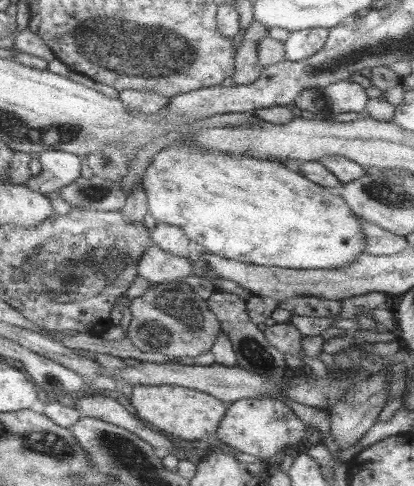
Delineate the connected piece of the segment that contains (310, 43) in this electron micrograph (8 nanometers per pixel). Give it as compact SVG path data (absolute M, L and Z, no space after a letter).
M314 28L293 32L285 43L287 59L290 61L304 61L320 53L328 43L331 30L328 28Z

